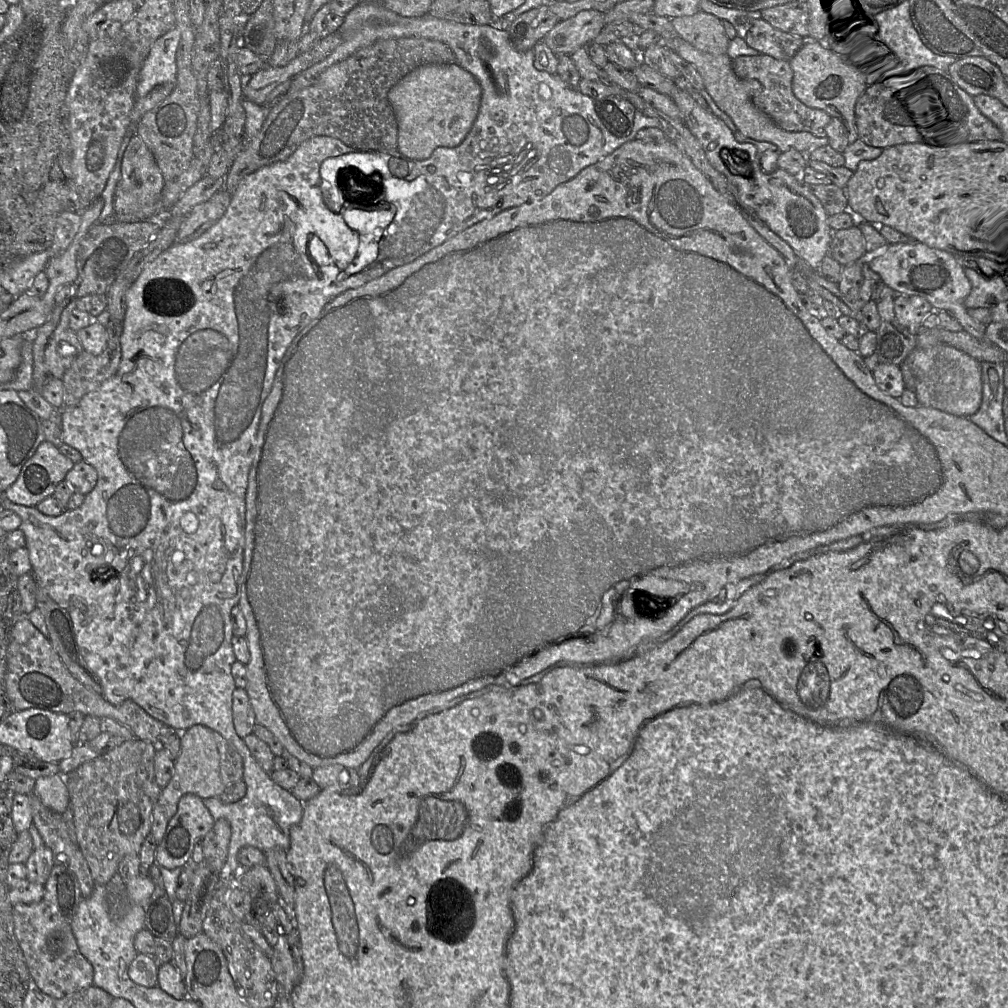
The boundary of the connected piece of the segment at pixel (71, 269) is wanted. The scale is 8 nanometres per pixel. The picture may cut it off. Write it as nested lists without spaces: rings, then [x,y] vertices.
[[[73,240],[71,245],[59,256],[51,258],[44,270],[49,279],[49,287],[42,297],[45,304],[53,309],[56,305],[57,290],[67,284],[73,284],[78,276],[76,260],[81,240]]]

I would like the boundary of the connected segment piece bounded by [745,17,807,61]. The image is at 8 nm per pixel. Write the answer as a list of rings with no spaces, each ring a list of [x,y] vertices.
[[[762,17],[752,20],[752,26],[745,38],[748,45],[761,54],[789,61],[807,41],[803,36],[774,27]]]

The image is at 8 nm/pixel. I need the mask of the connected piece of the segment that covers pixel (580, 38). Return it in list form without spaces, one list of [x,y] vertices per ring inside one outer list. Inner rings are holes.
[[[584,10],[566,20],[559,21],[543,38],[554,54],[570,56],[577,49],[586,47],[605,26],[604,13]]]

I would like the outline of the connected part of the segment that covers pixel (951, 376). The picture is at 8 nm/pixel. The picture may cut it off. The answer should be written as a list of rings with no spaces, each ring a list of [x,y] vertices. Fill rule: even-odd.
[[[943,342],[927,347],[916,347],[904,360],[910,364],[916,379],[914,392],[919,405],[932,407],[959,416],[969,417],[981,403],[982,383],[980,362]]]

